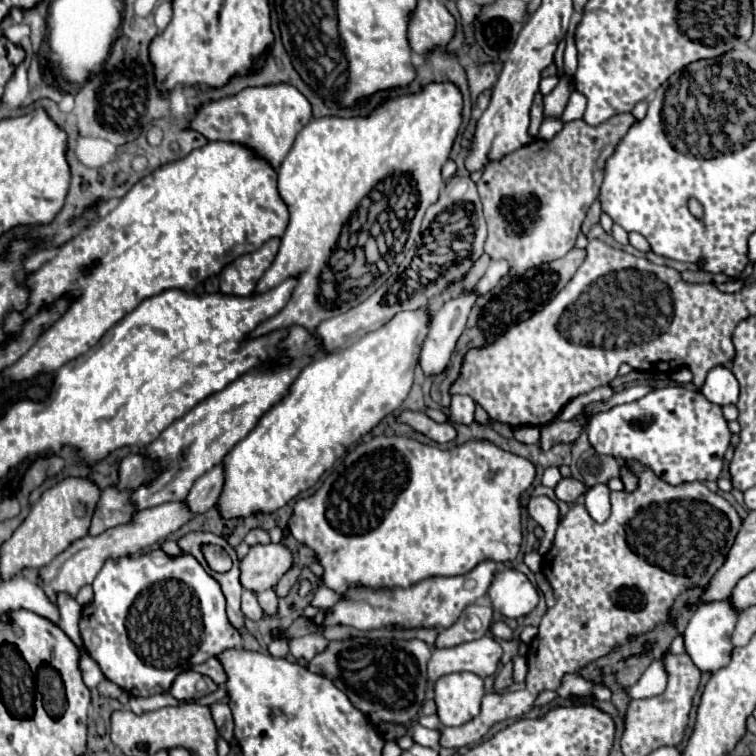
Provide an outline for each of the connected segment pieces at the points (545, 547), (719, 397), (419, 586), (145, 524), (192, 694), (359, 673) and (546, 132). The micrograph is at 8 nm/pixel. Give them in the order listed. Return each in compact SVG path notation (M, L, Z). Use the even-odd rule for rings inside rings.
M535 496L535 498L529 500L527 510L529 510L529 516L545 530L545 536L543 536L539 548L537 548L537 552L541 556L545 556L553 546L555 528L557 528L557 522L559 522L559 508L547 496Z
M717 366L715 370L711 370L711 374L707 374L707 380L705 380L701 392L713 404L719 404L719 406L737 404L737 400L739 400L739 382L729 368Z
M483 560L479 562L471 572L451 578L427 578L417 582L411 588L395 588L395 590L369 590L369 588L357 588L347 590L345 600L335 604L331 608L331 614L325 618L323 624L349 624L359 630L373 630L381 626L437 626L447 628L451 626L459 614L475 604L475 600L483 598L495 578L497 562Z
M167 502L167 504L159 504L153 508L141 510L135 516L135 520L127 526L117 526L115 530L107 530L99 536L83 536L83 538L75 540L51 564L47 564L39 570L39 578L41 578L39 586L43 588L43 592L47 594L47 598L53 604L57 604L57 594L67 594L67 596L75 598L83 586L93 584L93 580L105 560L119 560L125 556L139 554L139 550L143 552L143 550L151 548L155 542L165 540L169 534L179 530L189 520L191 520L191 512L187 510L187 506L183 502Z
M187 670L175 678L169 694L181 702L187 702L212 693L217 687L209 677Z
M361 636L333 640L329 646L315 654L309 662L309 670L331 678L339 690L343 690L357 710L363 710L373 722L399 722L409 724L411 716L419 712L427 688L427 662L431 658L431 646L419 638L379 638L369 640Z
M545 118L543 124L541 124L541 130L539 130L539 138L553 138L559 130L561 130L563 122L561 118Z

